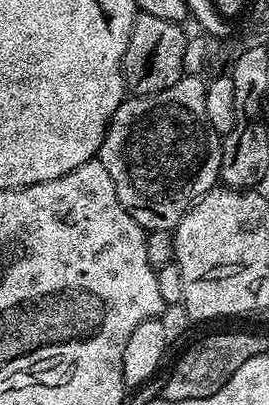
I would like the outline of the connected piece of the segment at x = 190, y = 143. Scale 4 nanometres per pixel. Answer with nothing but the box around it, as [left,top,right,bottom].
[97,76,223,232]

